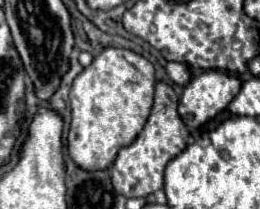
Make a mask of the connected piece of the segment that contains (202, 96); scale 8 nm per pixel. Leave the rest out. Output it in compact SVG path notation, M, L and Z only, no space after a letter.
M204 71L194 77L180 97L178 113L182 121L196 129L216 117L240 91L240 79L222 71Z

